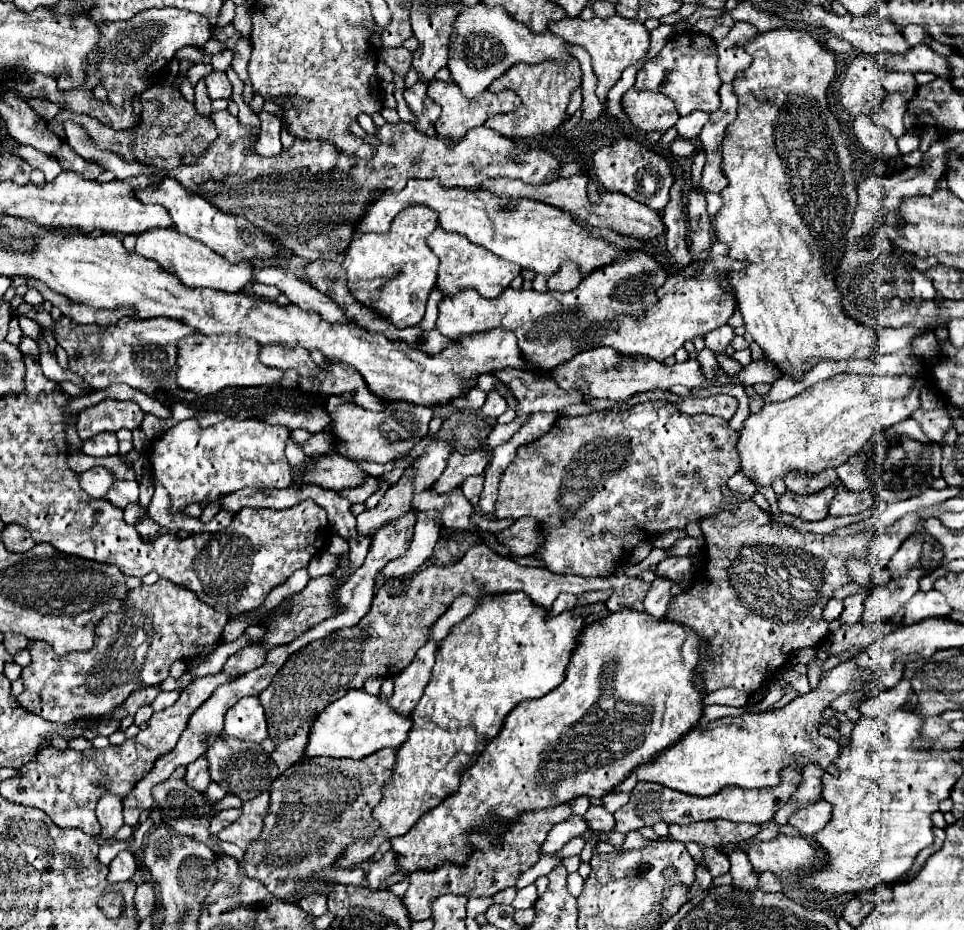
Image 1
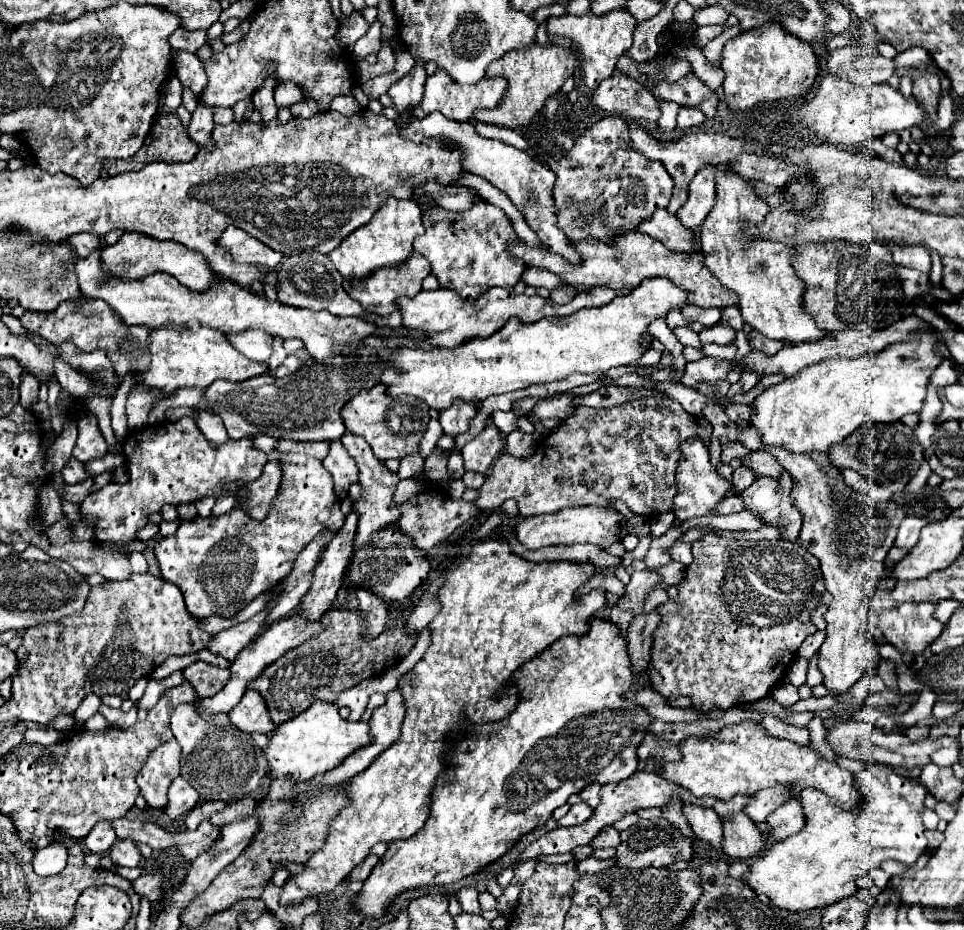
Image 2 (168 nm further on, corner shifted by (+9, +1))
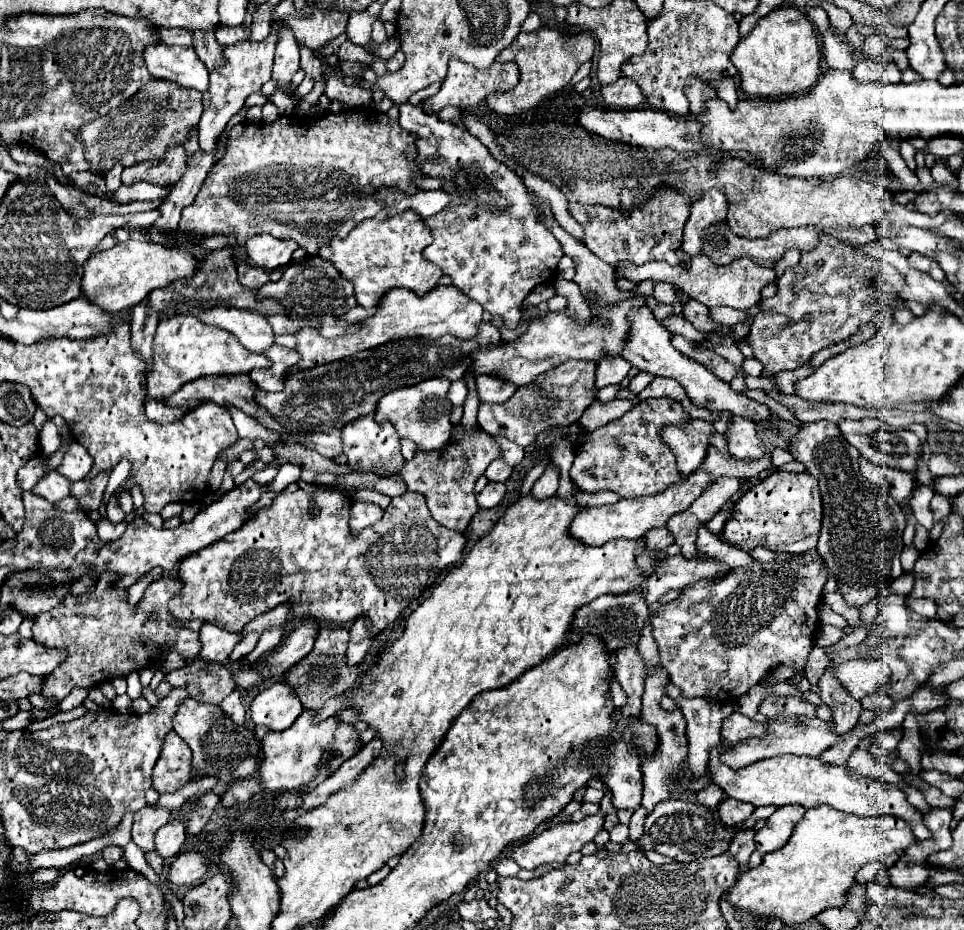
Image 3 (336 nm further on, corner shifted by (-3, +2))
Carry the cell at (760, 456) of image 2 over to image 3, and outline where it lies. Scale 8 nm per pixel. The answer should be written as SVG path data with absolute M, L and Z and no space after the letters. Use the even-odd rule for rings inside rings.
M731 418L729 428L725 430L727 448L733 456L743 460L755 460L761 456L761 442L755 432L755 424L747 418Z

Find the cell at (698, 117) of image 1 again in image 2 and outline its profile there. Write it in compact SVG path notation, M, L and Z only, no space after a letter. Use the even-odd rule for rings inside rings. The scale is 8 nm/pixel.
M681 107L679 111L679 117L677 117L677 129L689 129L689 127L695 127L699 123L705 121L705 115L699 111L699 109L693 109L693 107Z

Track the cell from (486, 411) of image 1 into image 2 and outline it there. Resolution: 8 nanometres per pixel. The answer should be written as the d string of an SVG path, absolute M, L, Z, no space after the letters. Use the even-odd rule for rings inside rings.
M489 421L483 427L483 431L463 447L465 469L485 475L501 451L503 451L503 443L501 443L499 429L495 427L495 423Z

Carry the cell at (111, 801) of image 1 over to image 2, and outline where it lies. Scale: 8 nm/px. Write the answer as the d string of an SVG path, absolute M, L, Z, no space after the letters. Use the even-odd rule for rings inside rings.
M101 819L93 829L91 833L85 837L85 847L91 851L91 853L97 853L97 855L103 855L111 849L111 845L117 841L117 835L115 835L115 829L111 825L111 821L105 821Z

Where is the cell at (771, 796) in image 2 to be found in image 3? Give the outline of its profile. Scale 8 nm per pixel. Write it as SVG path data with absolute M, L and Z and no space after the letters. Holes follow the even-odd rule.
M663 800L645 820L645 834L643 838L637 842L641 852L647 850L655 850L659 854L685 854L685 862L689 860L703 860L703 858L711 858L717 854L727 852L733 836L737 830L745 830L745 828L753 828L757 820L761 818L769 818L773 814L775 808L755 808L755 812L749 816L749 820L745 820L739 826L727 828L721 824L719 816L715 816L715 810L705 808L697 802L685 802L685 800Z

